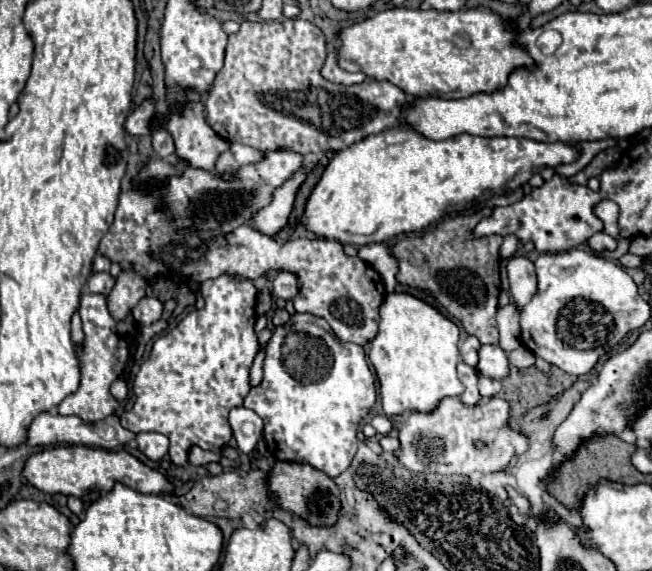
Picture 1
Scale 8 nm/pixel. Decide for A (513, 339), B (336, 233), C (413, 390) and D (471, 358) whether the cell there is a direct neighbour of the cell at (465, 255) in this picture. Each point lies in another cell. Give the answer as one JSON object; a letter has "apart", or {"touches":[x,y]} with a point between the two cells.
{"A":{"touches":[497,326]},"B":{"touches":[416,232]},"C":{"touches":[453,320]},"D":{"touches":[477,338]}}

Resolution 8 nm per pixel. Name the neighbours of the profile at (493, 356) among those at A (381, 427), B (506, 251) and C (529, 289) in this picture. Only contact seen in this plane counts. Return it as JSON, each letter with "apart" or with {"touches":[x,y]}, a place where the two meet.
{"A":"apart","B":"apart","C":"apart"}

